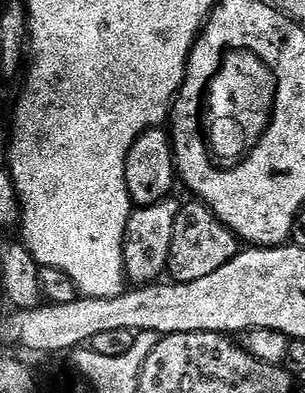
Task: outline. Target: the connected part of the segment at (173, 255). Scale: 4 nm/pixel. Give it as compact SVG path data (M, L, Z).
M199 199L185 200L178 211L178 219L174 219L174 239L170 243L167 276L176 283L206 279L206 275L214 275L218 267L226 267L226 263L230 263L230 259L234 259L241 249L240 238L220 222L208 205Z

